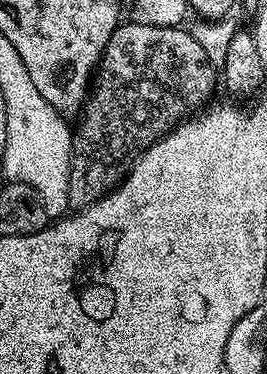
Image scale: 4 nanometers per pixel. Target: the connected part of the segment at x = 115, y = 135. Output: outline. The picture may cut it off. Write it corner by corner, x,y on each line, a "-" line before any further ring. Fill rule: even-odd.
120,22
105,45
103,57
89,83
89,94
78,116
79,124
76,122
73,127
69,169
71,207
88,207
96,199
114,191
127,174
132,160
152,147
172,127
212,102
215,79
217,83
216,68
206,59
205,50
194,40
190,30

